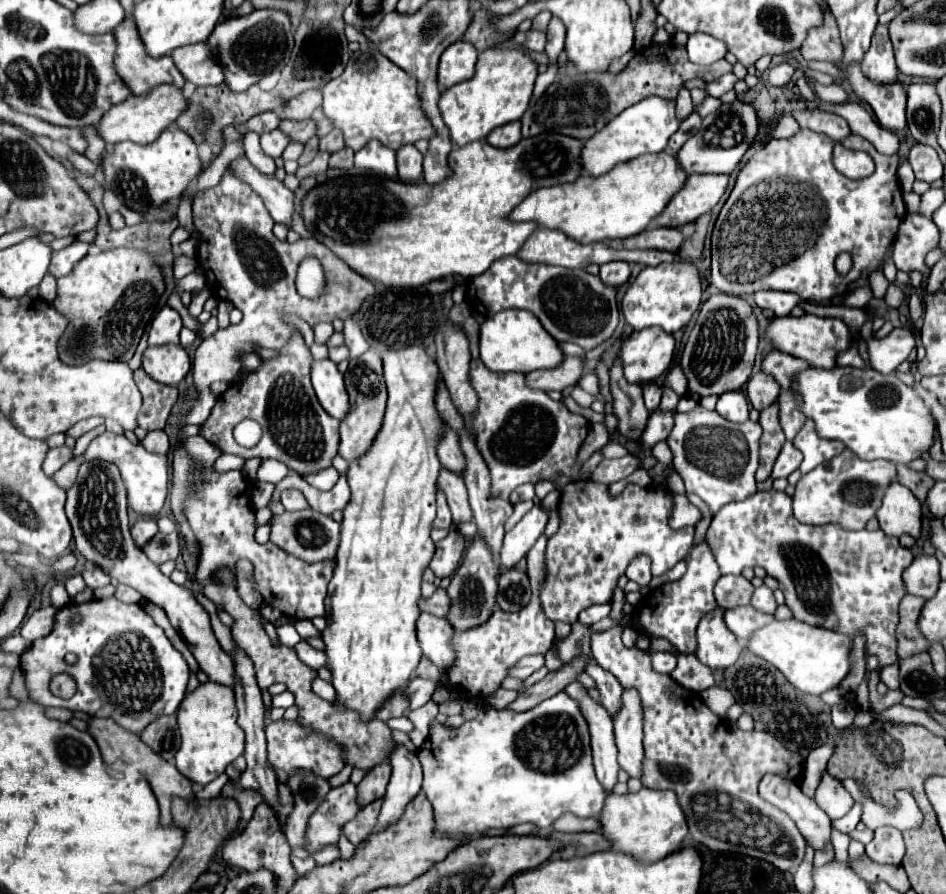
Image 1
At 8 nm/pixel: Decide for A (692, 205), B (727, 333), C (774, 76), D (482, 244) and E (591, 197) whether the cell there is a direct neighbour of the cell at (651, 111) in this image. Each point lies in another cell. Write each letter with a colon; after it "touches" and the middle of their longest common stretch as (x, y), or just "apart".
A: apart
B: apart
C: apart
D: touches (581, 158)
E: touches (625, 162)

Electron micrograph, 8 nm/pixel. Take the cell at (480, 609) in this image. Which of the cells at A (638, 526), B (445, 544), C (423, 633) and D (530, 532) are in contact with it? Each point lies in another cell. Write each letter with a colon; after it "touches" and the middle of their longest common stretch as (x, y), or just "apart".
A: apart
B: touches (460, 561)
C: touches (450, 624)
D: touches (498, 563)

